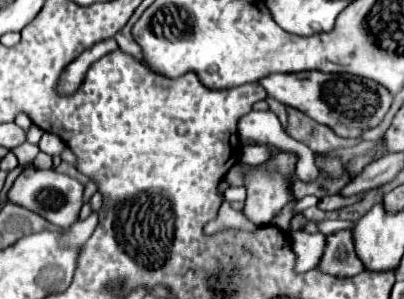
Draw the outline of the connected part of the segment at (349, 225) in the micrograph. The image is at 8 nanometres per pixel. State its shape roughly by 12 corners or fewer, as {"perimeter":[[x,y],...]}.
{"perimeter":[[324,220],[318,231],[328,235],[342,229],[353,229],[351,221]]}

